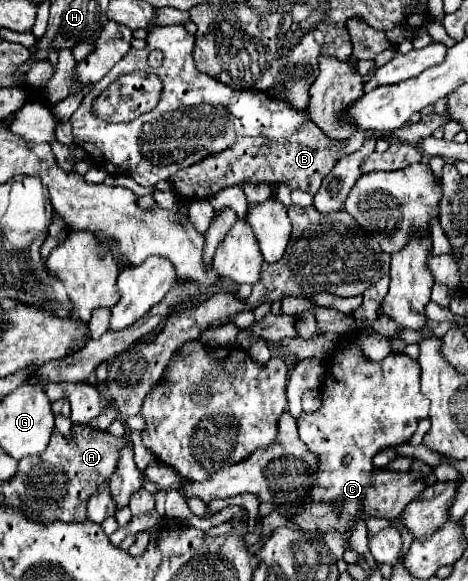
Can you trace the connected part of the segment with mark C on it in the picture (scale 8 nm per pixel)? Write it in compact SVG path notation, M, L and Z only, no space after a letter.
M342 335L326 363L320 387L332 401L322 401L316 413L298 417L300 439L318 457L316 483L304 495L300 511L290 519L304 531L334 529L350 539L358 517L366 521L372 515L392 521L428 487L422 475L376 469L372 459L382 449L406 443L414 435L418 421L428 417L430 401L420 391L418 361L406 353L390 353L386 363L374 363L364 355L354 335Z

